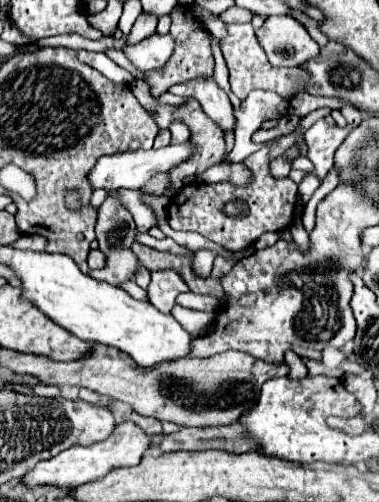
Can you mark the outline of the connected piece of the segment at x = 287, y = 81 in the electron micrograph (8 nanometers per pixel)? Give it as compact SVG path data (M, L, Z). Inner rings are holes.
M229 25L229 37L223 41L221 51L223 51L225 63L229 67L231 89L233 89L233 93L239 95L239 99L245 99L249 95L249 91L253 91L253 89L263 89L263 91L273 91L273 93L281 95L285 101L293 101L293 97L297 97L299 93L305 91L305 87L311 79L311 73L307 69L271 67L251 25L247 25L247 29L245 29L245 25Z

